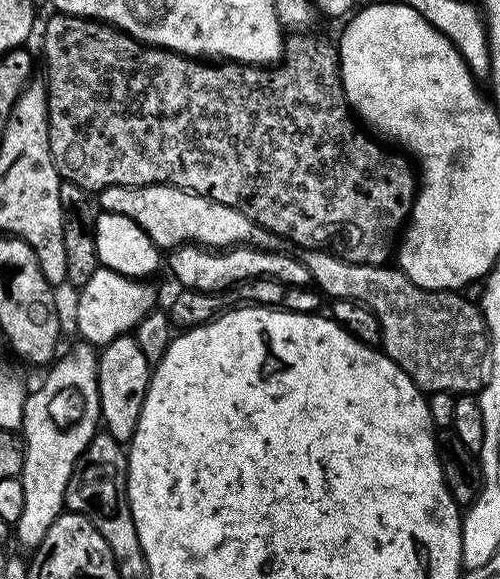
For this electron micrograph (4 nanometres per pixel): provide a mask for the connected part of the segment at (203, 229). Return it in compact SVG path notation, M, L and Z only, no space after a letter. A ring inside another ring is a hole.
M111 185L98 190L97 197L102 212L133 219L160 251L175 251L178 245L187 245L190 241L195 245L208 245L211 251L243 247L246 241L252 241L255 247L267 247L273 241L272 234L258 228L235 206L222 205L175 185Z

